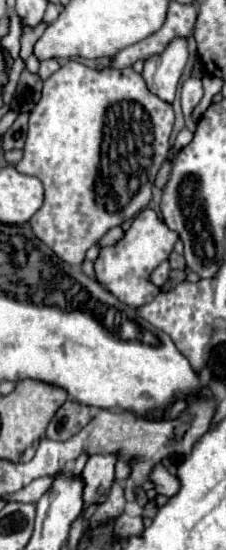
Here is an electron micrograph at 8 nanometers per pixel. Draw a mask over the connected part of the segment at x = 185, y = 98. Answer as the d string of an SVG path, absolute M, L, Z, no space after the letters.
M197 77L187 79L183 83L183 87L181 87L181 107L183 107L187 123L193 123L191 111L199 105L201 97L203 97L203 83L201 83L201 79L197 79Z

